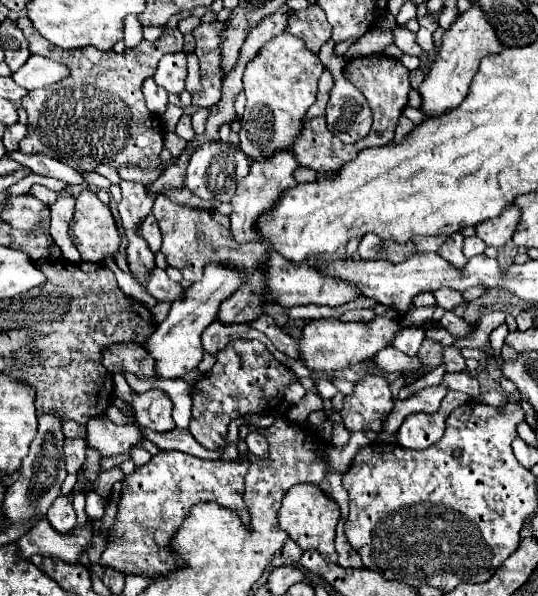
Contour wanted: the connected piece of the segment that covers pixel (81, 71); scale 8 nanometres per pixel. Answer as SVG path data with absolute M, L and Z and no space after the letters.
M28 16L18 18L18 28L24 32L24 36L30 42L30 52L46 56L50 60L56 60L60 64L66 64L70 68L70 76L66 80L60 80L58 84L46 86L42 90L32 90L22 98L22 106L28 112L28 134L20 142L22 154L46 154L54 160L60 160L76 170L94 172L98 164L110 164L114 168L122 166L158 166L158 154L162 150L162 120L152 114L146 108L144 96L142 96L142 82L148 76L154 76L158 60L168 52L182 52L182 32L180 30L166 30L164 36L160 36L156 42L142 40L136 48L126 48L122 54L116 54L114 50L102 52L98 48L54 48L54 44L42 40L34 32L34 24L30 24Z

